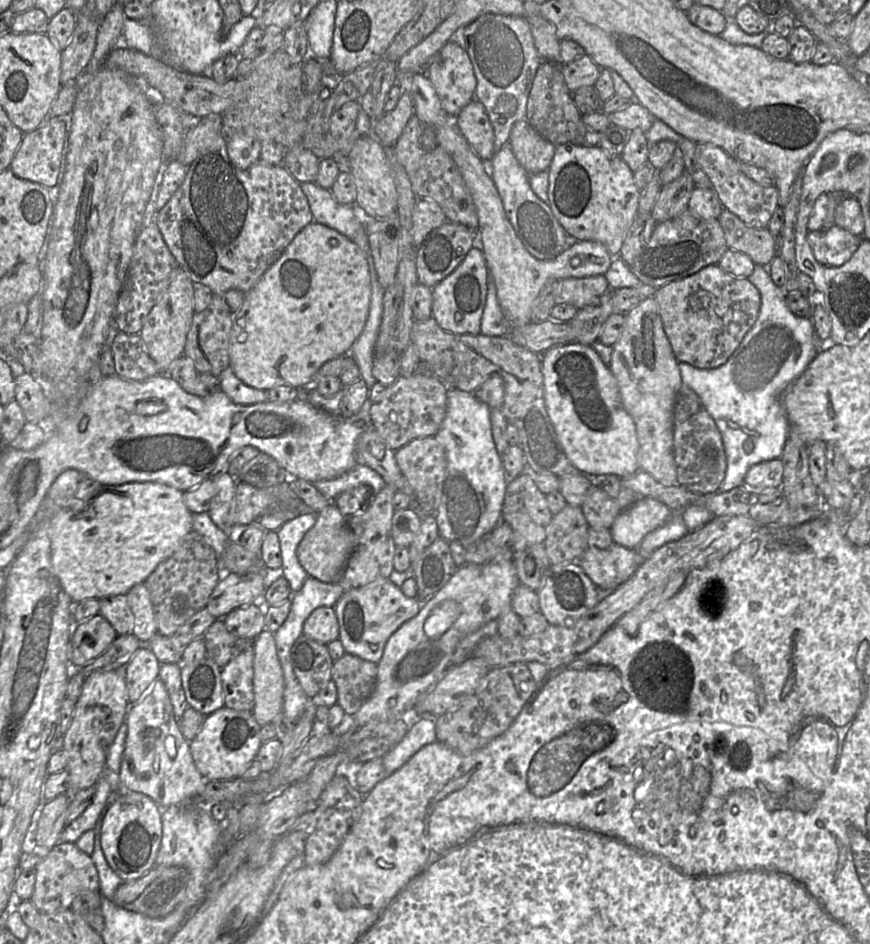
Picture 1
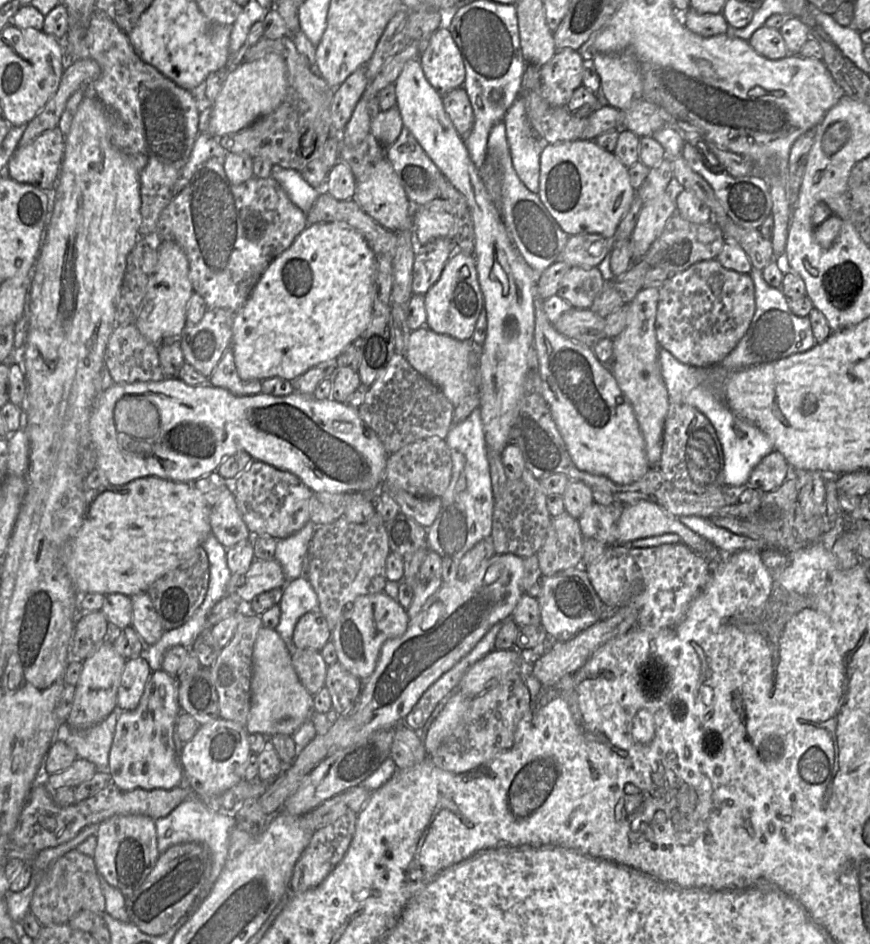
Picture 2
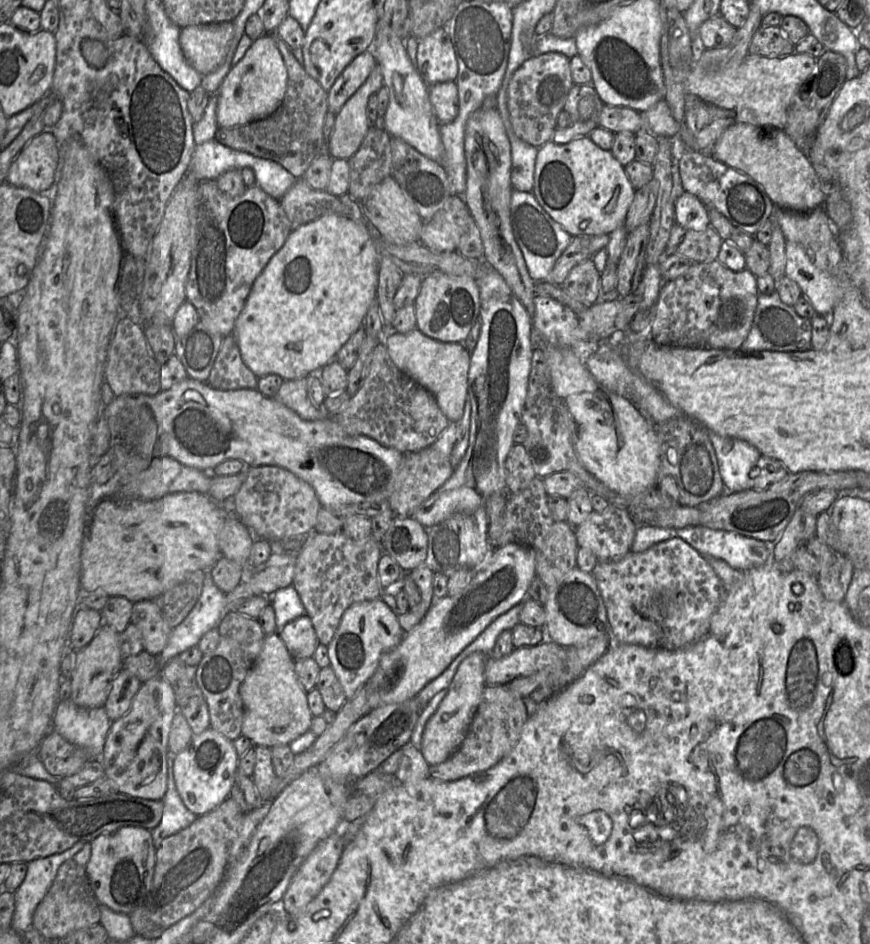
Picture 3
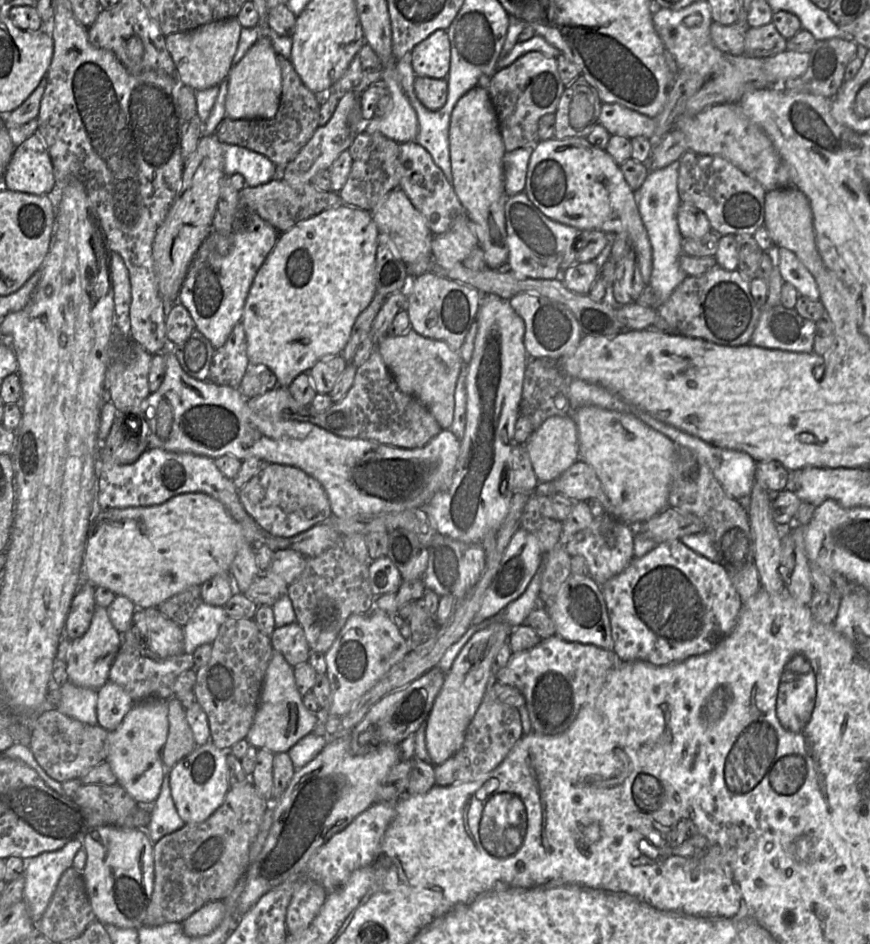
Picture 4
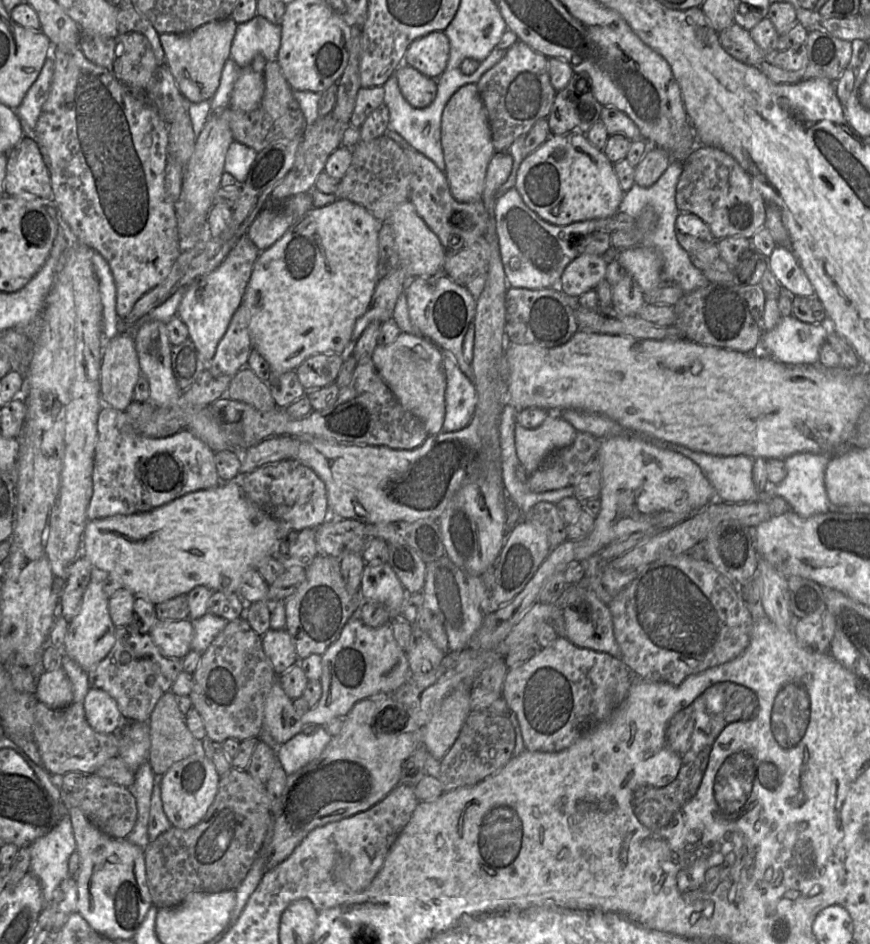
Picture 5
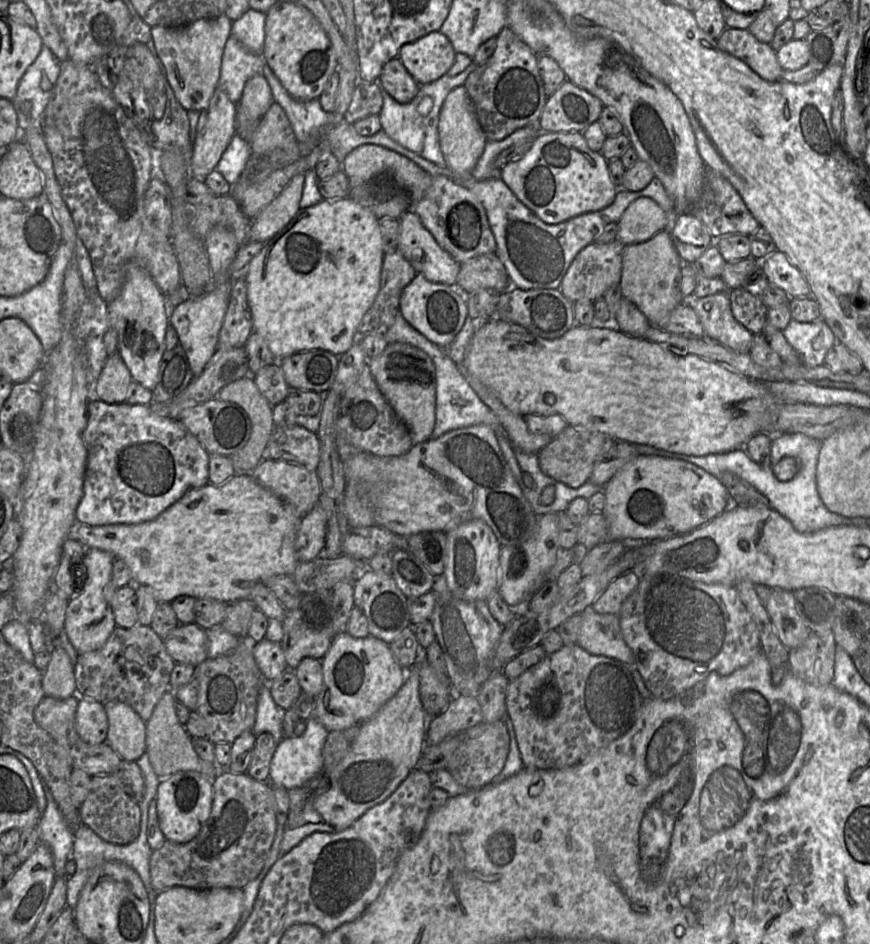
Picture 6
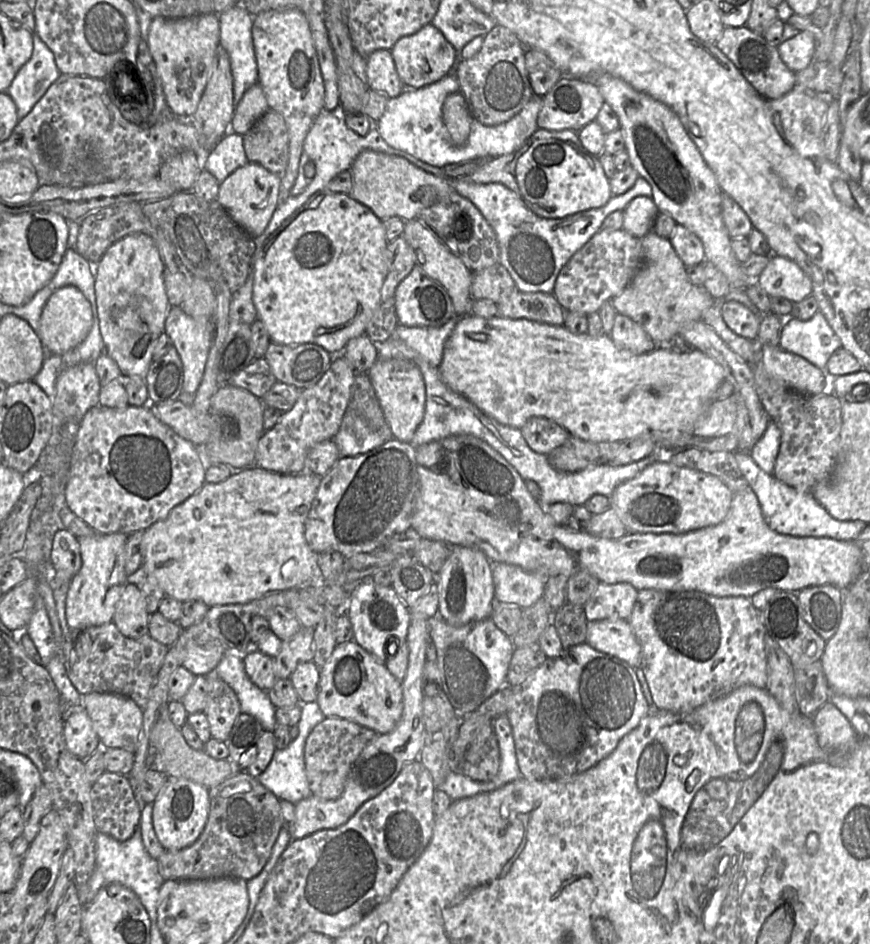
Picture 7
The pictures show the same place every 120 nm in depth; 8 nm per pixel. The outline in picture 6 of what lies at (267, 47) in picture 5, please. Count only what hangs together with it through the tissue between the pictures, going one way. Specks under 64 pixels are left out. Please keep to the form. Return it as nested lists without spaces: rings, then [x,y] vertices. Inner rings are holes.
[[[248,9],[232,23],[231,35],[248,50],[262,54],[265,41],[266,13]]]

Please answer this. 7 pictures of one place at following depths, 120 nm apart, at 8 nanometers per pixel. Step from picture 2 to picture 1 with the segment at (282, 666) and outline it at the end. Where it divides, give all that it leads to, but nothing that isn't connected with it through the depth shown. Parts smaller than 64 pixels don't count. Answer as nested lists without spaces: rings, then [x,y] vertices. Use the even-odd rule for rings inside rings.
[[[263,630],[253,640],[253,717],[262,727],[268,725],[283,707],[284,678],[274,636]]]

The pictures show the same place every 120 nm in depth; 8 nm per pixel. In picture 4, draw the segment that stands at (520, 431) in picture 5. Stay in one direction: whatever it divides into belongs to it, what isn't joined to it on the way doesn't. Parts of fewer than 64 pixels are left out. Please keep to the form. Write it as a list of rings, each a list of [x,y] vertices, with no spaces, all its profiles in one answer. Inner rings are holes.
[[[572,416],[549,417],[538,429],[533,431],[524,446],[539,482],[554,481],[573,463],[579,460],[577,425]]]

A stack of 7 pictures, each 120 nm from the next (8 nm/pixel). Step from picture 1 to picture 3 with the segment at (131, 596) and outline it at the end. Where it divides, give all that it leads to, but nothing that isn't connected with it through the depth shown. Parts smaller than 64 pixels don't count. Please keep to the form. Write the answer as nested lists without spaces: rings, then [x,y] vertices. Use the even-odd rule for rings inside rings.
[[[154,601],[133,603],[131,622],[140,631],[144,650],[152,655],[159,655],[167,645],[172,629]]]

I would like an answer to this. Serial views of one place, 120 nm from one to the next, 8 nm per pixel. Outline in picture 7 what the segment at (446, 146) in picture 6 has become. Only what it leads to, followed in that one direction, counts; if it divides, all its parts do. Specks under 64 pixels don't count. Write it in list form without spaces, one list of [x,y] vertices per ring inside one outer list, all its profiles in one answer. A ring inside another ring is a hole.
[[[461,91],[446,97],[442,118],[452,143],[456,146],[464,145],[470,133],[473,116]]]

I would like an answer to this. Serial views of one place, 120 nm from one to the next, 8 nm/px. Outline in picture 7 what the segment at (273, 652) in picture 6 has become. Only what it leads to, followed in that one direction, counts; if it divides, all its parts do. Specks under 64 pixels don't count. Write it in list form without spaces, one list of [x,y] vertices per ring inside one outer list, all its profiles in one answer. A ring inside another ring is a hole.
[[[253,647],[242,654],[242,657],[251,681],[262,690],[270,690],[277,679],[274,673],[275,658]]]

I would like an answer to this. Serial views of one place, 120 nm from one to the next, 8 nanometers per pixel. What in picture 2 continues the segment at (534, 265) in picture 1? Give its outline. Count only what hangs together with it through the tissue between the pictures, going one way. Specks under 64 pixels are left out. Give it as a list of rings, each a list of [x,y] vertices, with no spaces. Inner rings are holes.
[[[417,59],[405,63],[400,75],[394,82],[396,106],[400,111],[403,126],[416,138],[420,146],[438,167],[449,182],[466,198],[473,219],[475,233],[475,262],[478,280],[484,298],[487,314],[487,334],[482,346],[478,371],[479,394],[483,432],[488,451],[503,452],[508,445],[510,429],[514,426],[514,413],[524,389],[528,369],[528,352],[534,345],[535,309],[534,296],[537,294],[540,273],[535,272],[515,248],[504,224],[500,208],[492,201],[480,176],[480,170],[474,165],[464,143],[464,139],[455,129],[451,119],[444,110],[442,96],[426,79],[421,63]],[[579,234],[570,236],[558,261],[563,261],[570,267],[594,268],[612,250],[613,241],[600,234]]]

